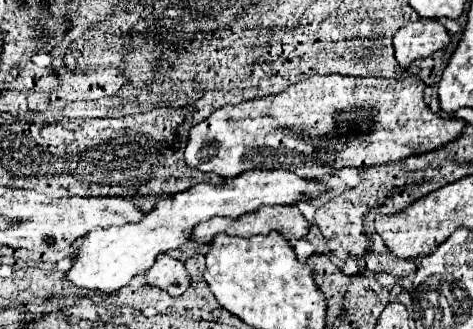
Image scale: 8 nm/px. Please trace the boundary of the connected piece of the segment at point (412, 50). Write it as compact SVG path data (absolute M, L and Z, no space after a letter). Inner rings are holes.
M438 20L408 22L394 36L396 60L402 68L408 68L410 62L418 58L428 58L430 54L444 50L448 44L450 36Z

